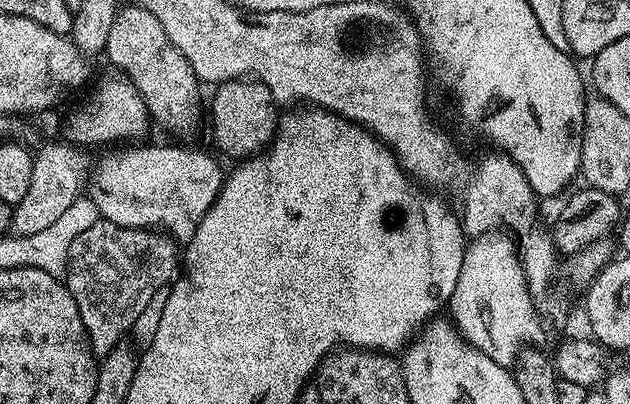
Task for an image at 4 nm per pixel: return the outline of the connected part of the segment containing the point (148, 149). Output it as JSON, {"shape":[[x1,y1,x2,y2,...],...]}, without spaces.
{"shape":[[136,144,133,150,120,150,117,154,108,154,100,162,100,167,95,167,94,173,90,178,90,197,92,203,98,208,101,219,106,222,113,222,122,228,134,228,135,230,152,230,163,232,171,236,177,243,187,244,192,241,194,232,198,228,198,224,206,216,206,212,214,204,214,200,218,196,218,192,224,186,226,177,225,171,220,171,220,166,208,154,203,154,200,150,183,150,180,146,140,146,144,144]]}

